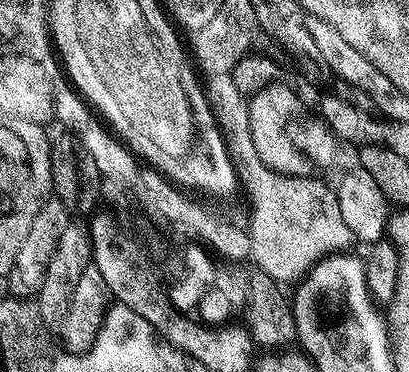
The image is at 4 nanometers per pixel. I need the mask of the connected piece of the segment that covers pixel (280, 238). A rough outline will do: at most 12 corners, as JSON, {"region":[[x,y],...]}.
{"region":[[230,74],[205,105],[250,193],[250,258],[297,283],[346,252],[350,230],[321,177],[270,170]]}

